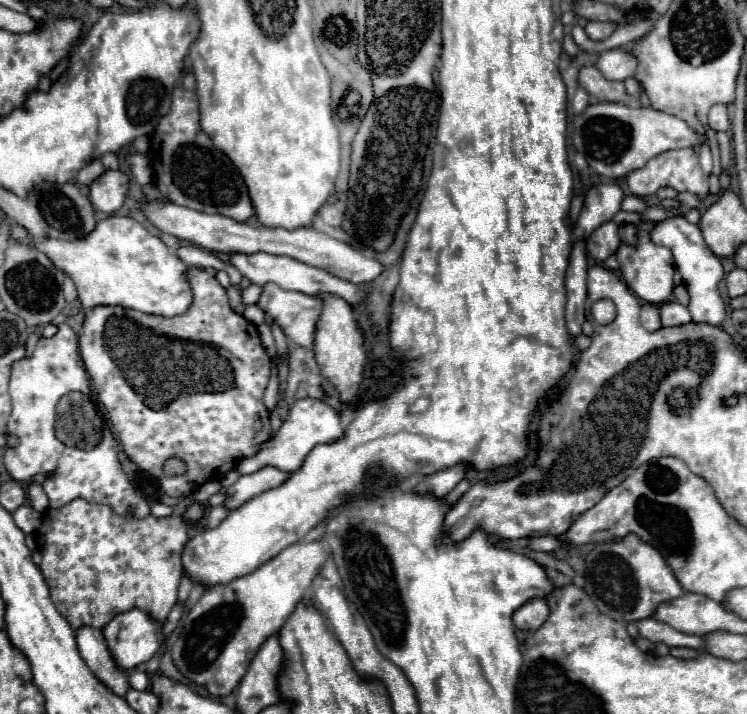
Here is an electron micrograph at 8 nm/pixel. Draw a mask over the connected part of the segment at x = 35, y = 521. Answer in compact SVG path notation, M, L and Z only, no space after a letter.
M23 504L19 506L15 512L13 512L13 520L15 524L25 532L25 534L31 534L39 528L41 524L41 514L37 510L33 510L29 504Z

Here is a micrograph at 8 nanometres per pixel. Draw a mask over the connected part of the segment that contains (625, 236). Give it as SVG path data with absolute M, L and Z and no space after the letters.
M623 224L623 226L621 226L621 232L619 232L619 238L621 238L621 242L635 246L637 240L639 240L637 232L639 232L639 228L637 228L635 224Z

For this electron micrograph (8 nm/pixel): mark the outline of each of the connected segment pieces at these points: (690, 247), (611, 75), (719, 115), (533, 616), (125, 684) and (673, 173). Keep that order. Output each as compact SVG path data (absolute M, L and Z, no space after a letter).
M669 216L661 222L655 222L649 236L655 244L661 244L671 250L671 254L675 258L675 266L691 296L689 312L693 316L693 322L707 322L707 324L719 326L725 318L725 304L717 290L717 286L723 278L723 266L721 266L721 260L717 256L713 256L713 252L709 252L709 248L705 248L699 226L687 222L683 216Z
M607 50L599 56L597 68L601 68L601 74L607 80L625 80L635 74L637 58L629 50Z
M715 104L709 112L709 126L713 130L729 130L731 128L731 118L729 118L729 108L725 104Z
M537 598L537 600L527 602L525 606L521 606L521 608L513 614L513 624L515 624L519 630L535 632L535 630L539 630L539 628L545 624L547 618L549 618L547 600Z
M83 626L75 632L77 646L81 652L81 658L91 668L95 678L105 684L113 694L125 696L129 686L129 672L119 668L113 654L109 652L109 646L103 638L103 632L91 626Z
M693 148L681 150L681 152L663 152L655 158L651 158L643 168L639 168L637 172L631 172L627 176L627 186L631 190L631 194L639 196L639 198L647 198L653 196L659 188L675 188L677 192L693 192L701 198L705 198L709 194L709 178L703 174L701 166L699 166L699 156Z

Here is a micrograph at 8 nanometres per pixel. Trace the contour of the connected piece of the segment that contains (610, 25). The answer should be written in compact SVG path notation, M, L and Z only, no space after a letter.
M589 20L585 26L585 32L591 40L605 40L613 34L613 30L617 28L615 22L597 22L597 20Z

